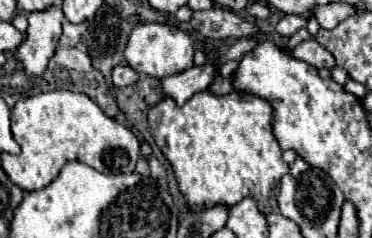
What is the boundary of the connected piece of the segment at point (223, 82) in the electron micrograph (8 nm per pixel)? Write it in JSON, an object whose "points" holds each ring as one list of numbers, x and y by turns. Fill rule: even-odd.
{"points":[[217,75,215,79,213,79,213,83,209,85,209,91,215,95,227,95,227,93,231,93,233,91,233,81,231,81,231,77,221,77,221,75]]}

